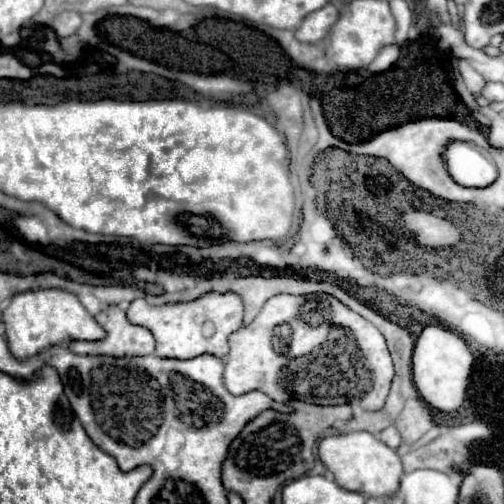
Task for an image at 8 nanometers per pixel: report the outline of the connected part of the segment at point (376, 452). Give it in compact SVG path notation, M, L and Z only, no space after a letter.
M347 432L337 436L327 436L319 442L319 458L333 472L335 482L345 490L355 490L367 496L391 496L399 488L399 478L403 474L401 460L395 450L385 446L371 432Z

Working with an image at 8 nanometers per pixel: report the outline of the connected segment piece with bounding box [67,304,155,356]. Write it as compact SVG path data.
M107 306L97 314L97 322L107 336L97 342L71 340L67 346L75 354L109 354L109 356L147 356L155 352L153 334L137 324L131 324L119 306Z

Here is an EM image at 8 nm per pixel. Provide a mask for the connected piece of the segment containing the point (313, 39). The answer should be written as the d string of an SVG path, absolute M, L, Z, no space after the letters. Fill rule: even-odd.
M333 4L323 6L321 10L311 12L299 30L295 30L295 38L301 42L309 42L309 44L317 44L321 40L327 38L333 22L337 22L339 18L339 10Z

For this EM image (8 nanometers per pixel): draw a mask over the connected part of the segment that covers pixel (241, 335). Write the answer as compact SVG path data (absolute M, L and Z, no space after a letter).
M277 294L269 298L263 310L249 326L241 326L229 336L231 352L225 356L223 382L231 394L261 390L275 402L301 398L311 404L351 404L365 396L365 410L381 410L393 378L393 362L383 334L363 316L349 310L329 294Z

